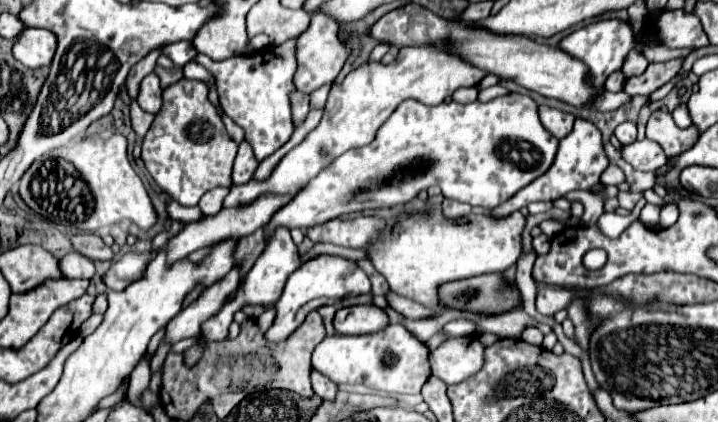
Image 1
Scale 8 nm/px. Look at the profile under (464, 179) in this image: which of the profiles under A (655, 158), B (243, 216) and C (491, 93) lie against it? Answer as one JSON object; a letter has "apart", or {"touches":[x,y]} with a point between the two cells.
{"A":"apart","B":{"touches":[278,210]},"C":{"touches":[494,98]}}

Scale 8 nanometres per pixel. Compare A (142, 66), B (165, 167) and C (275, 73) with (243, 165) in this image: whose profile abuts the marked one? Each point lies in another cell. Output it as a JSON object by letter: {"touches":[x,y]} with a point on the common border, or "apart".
{"A":"apart","B":{"touches":[233,164]},"C":{"touches":[252,150]}}

